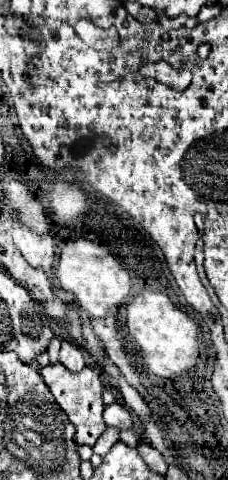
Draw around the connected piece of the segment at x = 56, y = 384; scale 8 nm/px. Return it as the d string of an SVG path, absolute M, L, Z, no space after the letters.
M56 363L56 365L48 365L44 369L40 369L40 375L42 379L48 383L56 403L64 409L64 413L68 415L70 423L76 427L76 443L78 445L90 445L94 447L96 439L104 433L106 425L104 425L104 419L102 419L102 411L104 411L104 403L102 403L102 379L100 375L90 369L90 367L84 367L80 373L70 373L62 363Z

